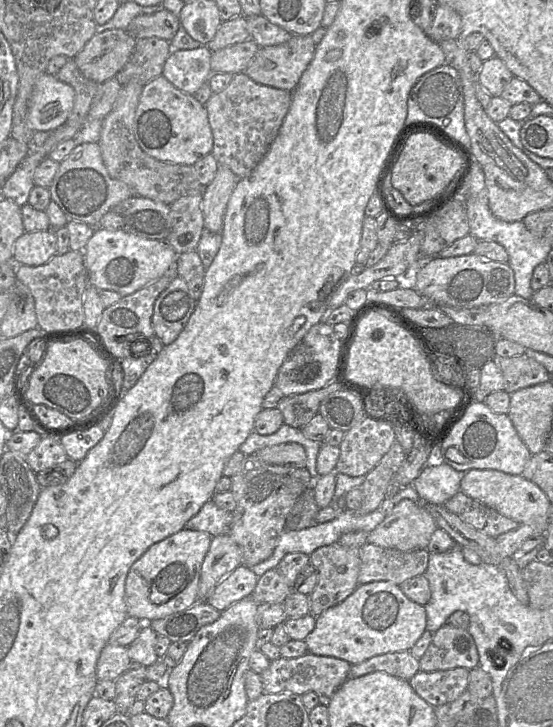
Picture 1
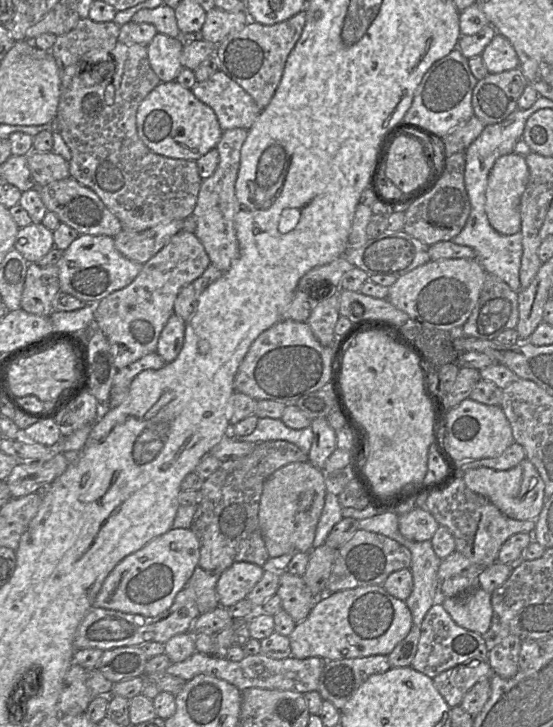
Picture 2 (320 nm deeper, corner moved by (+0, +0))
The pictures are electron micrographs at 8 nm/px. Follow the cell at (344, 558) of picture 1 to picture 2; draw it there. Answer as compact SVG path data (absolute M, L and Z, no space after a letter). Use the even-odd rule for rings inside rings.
M283 571L279 577L276 595L282 602L282 609L297 624L308 616L320 596L314 595L304 582L302 576Z

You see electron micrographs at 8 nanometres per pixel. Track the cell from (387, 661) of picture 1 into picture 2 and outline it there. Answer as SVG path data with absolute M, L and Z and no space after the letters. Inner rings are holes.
M386 655L326 661L317 691L340 710L369 676L390 668Z

